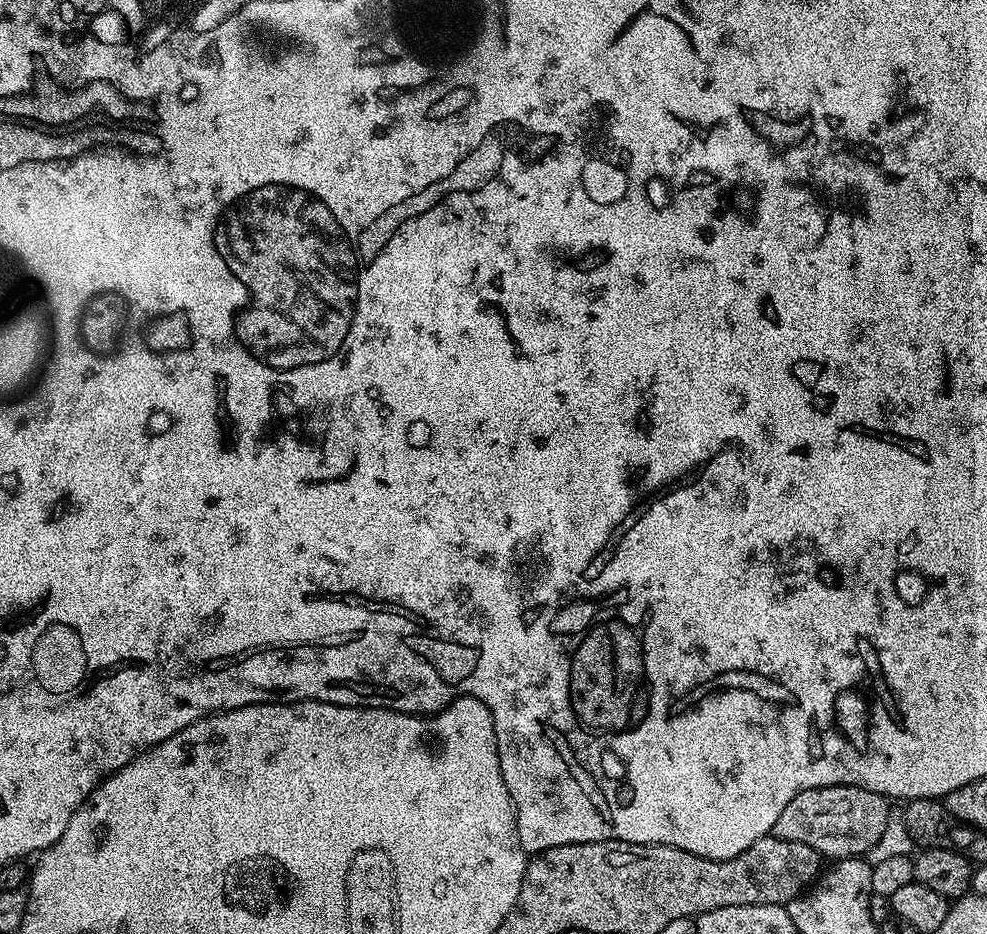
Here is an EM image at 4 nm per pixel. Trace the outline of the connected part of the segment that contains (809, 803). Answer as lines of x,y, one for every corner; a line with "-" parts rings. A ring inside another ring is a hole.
839,784
829,788
815,788
798,794
782,810
774,835
790,842
802,842
821,857
832,856
833,861
860,858
882,838
890,815
889,801
870,790

